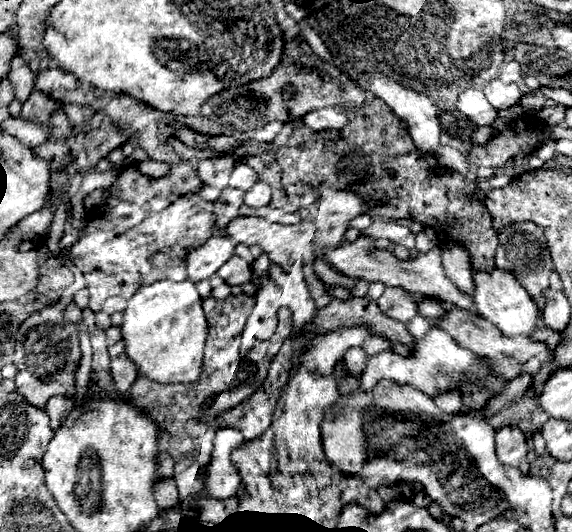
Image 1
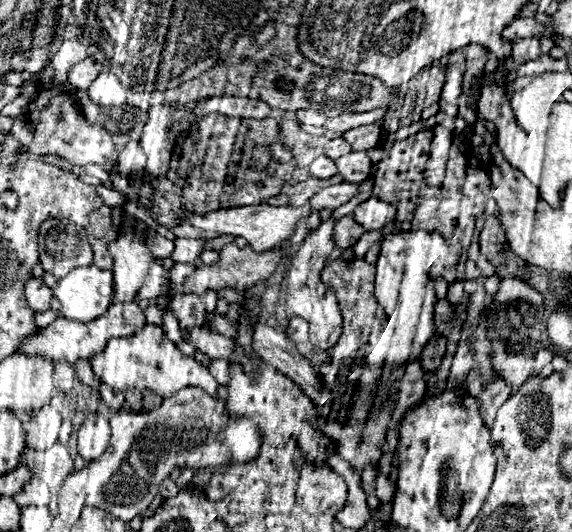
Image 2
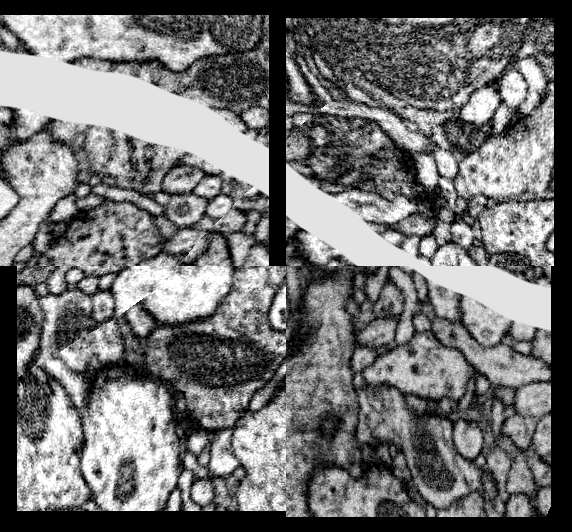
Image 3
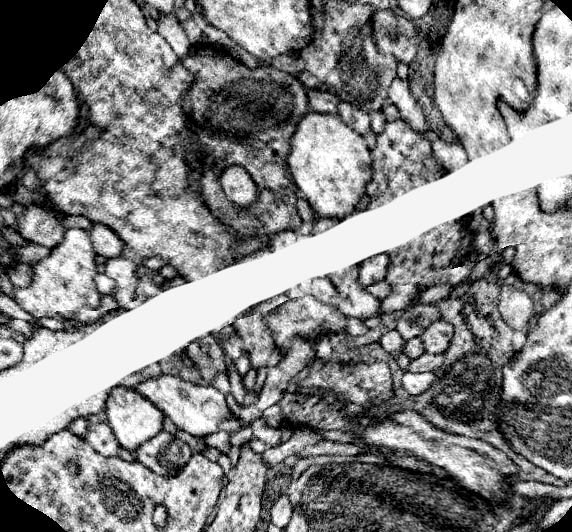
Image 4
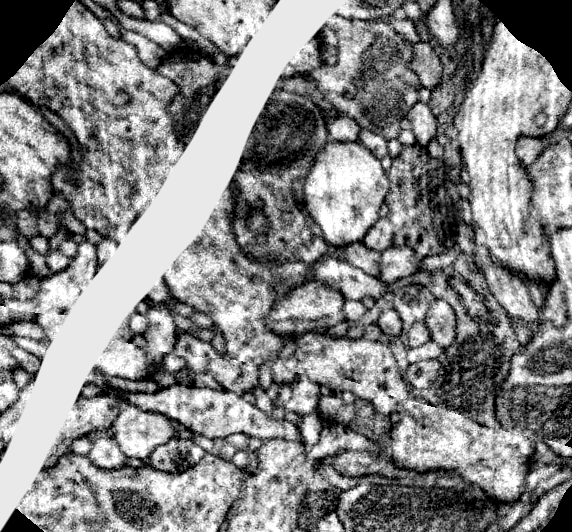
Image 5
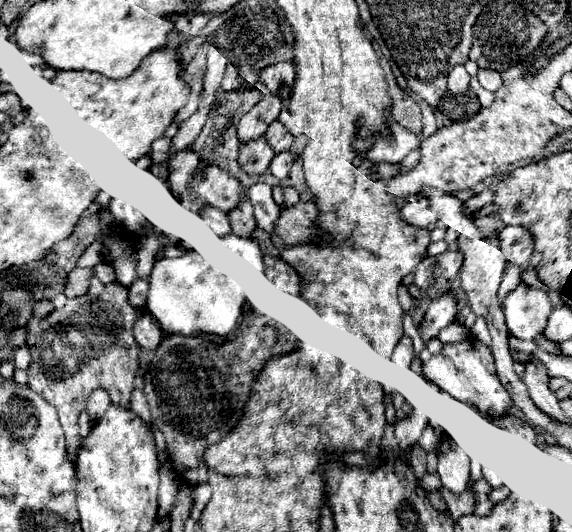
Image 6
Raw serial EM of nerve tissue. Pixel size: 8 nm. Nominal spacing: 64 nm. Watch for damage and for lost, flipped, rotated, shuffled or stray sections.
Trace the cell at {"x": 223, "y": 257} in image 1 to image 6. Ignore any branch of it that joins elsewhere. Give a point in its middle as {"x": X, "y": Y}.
{"x": 215, "y": 221}

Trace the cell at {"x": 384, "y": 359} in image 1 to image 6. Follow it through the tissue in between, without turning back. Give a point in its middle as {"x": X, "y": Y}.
{"x": 467, "y": 374}

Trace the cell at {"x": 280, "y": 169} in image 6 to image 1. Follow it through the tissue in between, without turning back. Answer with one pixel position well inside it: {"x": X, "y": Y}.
{"x": 260, "y": 195}

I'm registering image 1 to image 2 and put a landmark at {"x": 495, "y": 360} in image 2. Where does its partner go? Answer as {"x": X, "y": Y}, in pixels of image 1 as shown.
{"x": 59, "y": 373}

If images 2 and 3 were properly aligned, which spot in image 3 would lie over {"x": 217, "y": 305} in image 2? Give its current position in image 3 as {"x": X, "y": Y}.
{"x": 362, "y": 300}

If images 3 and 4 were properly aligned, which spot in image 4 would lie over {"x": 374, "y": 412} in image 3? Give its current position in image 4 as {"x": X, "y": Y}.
{"x": 39, "y": 212}

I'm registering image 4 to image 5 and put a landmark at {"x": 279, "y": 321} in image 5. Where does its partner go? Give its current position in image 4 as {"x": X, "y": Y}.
{"x": 290, "y": 332}

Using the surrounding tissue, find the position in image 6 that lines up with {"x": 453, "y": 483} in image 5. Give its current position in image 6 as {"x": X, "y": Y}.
{"x": 356, "y": 11}

